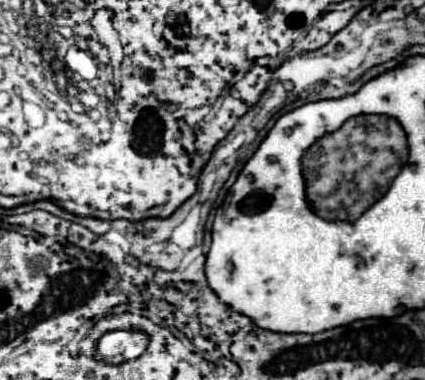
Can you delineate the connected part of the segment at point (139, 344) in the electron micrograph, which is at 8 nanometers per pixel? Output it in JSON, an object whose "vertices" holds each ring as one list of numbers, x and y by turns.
{"vertices":[[131,330,131,332,109,332,105,336,99,338,97,344,97,358,105,358,111,360,111,364,121,364,127,360,135,360,137,356,143,354,143,350,147,348,147,334]]}

